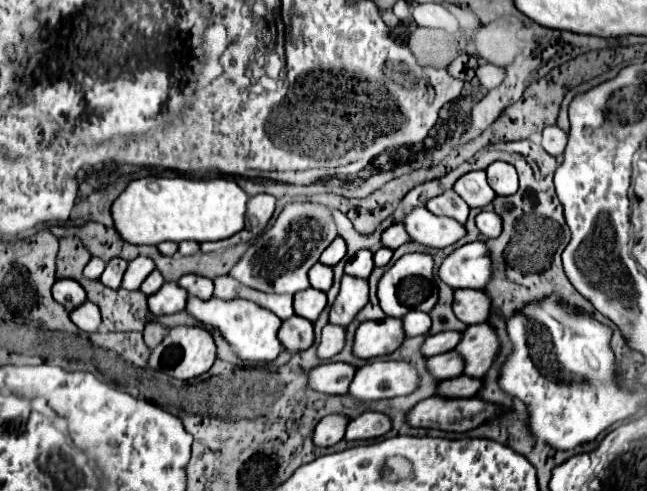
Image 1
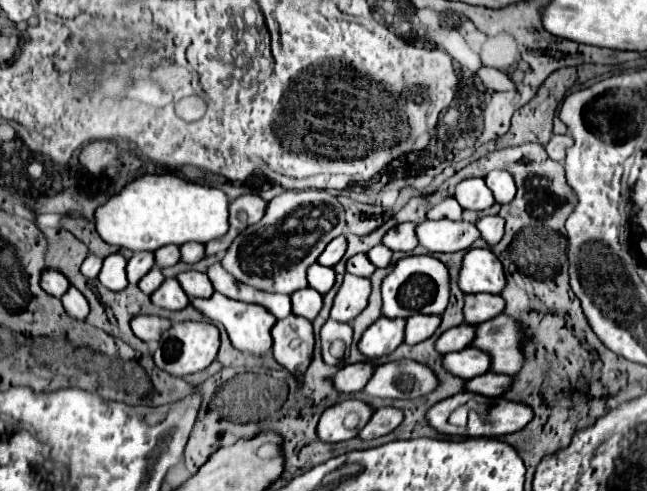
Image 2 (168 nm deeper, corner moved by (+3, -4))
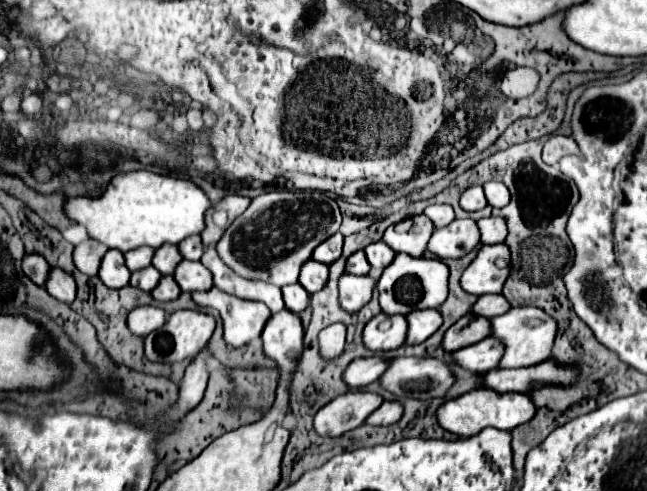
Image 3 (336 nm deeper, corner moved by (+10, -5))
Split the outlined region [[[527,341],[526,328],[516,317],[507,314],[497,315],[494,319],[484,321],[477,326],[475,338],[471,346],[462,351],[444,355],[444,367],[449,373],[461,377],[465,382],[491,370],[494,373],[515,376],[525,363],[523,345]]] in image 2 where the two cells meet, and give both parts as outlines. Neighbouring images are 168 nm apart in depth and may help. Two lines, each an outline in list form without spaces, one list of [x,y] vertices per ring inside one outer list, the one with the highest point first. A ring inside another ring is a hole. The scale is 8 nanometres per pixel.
[[[497,315],[477,326],[471,346],[488,353],[490,370],[494,373],[515,376],[525,363],[523,345],[527,341],[526,328],[516,317]]]
[[[470,346],[462,351],[444,355],[443,363],[449,373],[461,377],[466,382],[487,373],[490,370],[491,358],[485,351]]]

